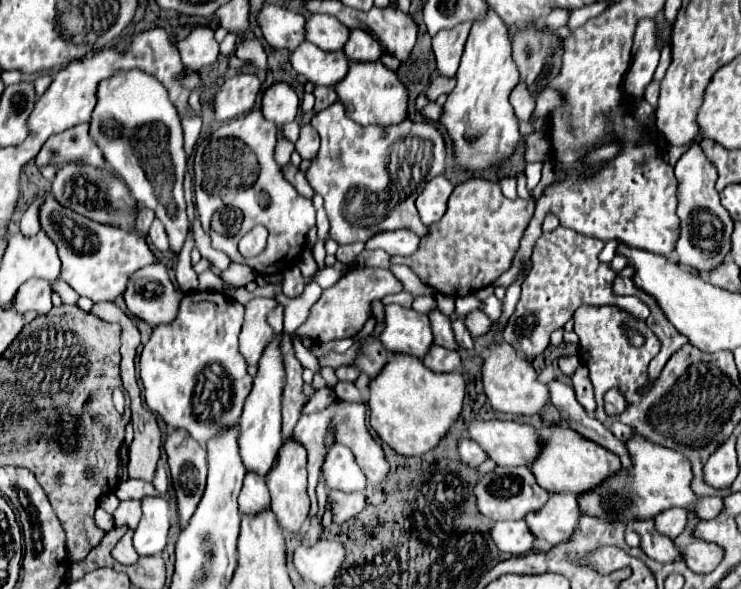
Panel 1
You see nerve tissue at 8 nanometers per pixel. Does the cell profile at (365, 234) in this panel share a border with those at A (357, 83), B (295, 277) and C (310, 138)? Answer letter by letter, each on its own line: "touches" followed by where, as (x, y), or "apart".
A: touches (365, 125)
B: apart
C: touches (319, 137)

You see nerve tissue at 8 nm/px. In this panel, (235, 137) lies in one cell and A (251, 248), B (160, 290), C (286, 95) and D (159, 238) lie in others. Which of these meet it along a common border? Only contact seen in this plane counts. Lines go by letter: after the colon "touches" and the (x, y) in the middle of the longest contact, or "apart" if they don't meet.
A: touches (245, 234)
B: apart
C: touches (266, 119)
D: apart

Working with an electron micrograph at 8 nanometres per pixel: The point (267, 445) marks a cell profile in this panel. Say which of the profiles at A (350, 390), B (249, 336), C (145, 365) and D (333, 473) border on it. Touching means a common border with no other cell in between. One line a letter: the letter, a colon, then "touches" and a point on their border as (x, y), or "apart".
A: apart
B: touches (265, 348)
C: touches (244, 401)
D: apart

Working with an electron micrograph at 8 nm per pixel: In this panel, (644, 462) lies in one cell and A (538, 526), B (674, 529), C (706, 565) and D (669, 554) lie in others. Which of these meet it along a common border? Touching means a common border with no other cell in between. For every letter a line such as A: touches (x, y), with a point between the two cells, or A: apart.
A: touches (578, 506)
B: touches (668, 509)
C: touches (694, 511)
D: touches (641, 521)

